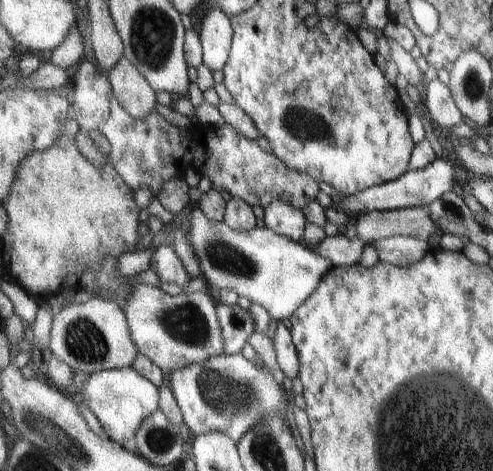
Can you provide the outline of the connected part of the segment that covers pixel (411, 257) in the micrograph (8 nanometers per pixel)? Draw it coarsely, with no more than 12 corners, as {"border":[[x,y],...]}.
{"border":[[392,236],[374,246],[380,262],[416,263],[430,249],[426,240]]}

